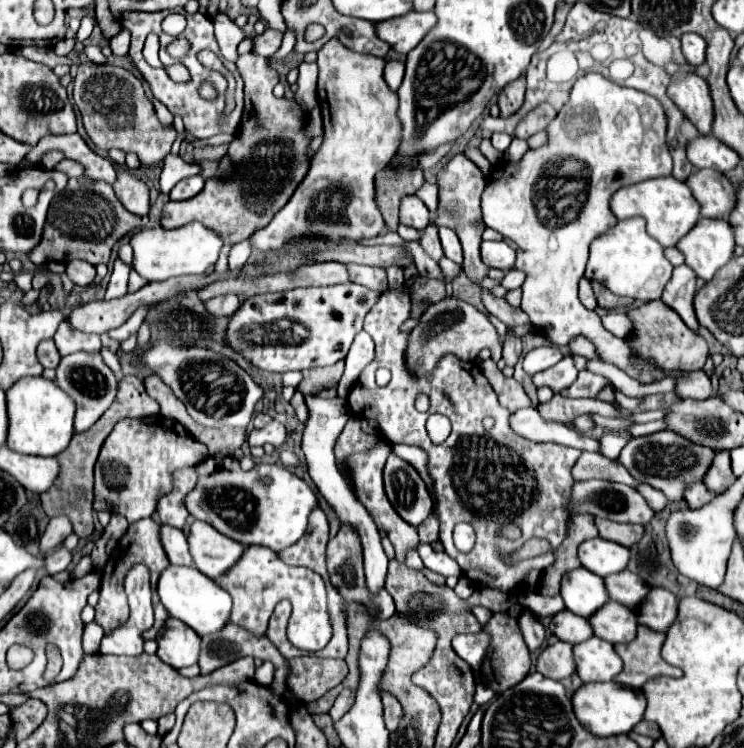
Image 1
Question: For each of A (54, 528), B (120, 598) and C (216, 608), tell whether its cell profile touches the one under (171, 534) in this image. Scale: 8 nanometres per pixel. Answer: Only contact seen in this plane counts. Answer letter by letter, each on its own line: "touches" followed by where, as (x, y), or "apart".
A: apart
B: touches (164, 546)
C: touches (182, 565)

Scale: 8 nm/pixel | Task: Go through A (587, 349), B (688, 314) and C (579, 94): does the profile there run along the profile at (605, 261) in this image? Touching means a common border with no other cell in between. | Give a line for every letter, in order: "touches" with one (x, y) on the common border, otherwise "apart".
A: apart
B: touches (667, 283)
C: touches (590, 244)

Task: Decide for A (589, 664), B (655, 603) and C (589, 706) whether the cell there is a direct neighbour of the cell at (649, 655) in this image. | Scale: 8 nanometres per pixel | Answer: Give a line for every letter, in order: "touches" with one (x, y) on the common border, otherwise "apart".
A: touches (620, 659)
B: touches (652, 629)
C: touches (626, 686)

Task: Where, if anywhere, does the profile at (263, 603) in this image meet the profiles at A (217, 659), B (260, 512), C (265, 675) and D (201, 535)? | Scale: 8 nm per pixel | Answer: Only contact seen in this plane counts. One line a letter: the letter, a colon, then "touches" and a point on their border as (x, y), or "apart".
A: touches (247, 629)
B: touches (262, 546)
C: apart
D: touches (232, 566)

